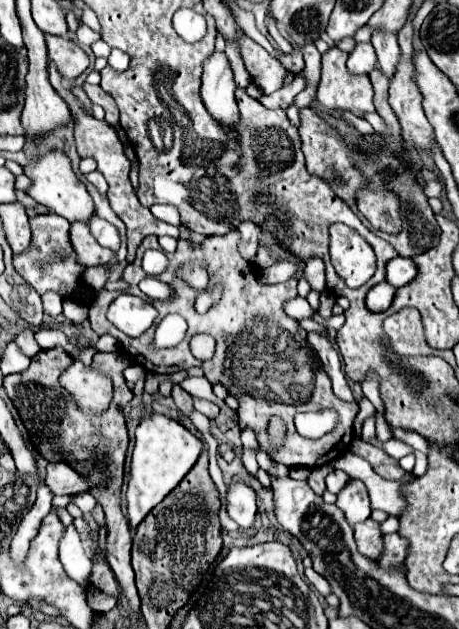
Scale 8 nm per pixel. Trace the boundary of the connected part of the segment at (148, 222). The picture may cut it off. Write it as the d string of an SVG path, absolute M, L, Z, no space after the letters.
M49 61L49 81L53 85L53 89L69 103L69 109L71 109L71 115L73 115L73 121L75 121L75 141L77 141L77 151L79 151L79 157L93 157L97 161L97 171L103 173L103 177L107 179L109 183L109 191L107 191L107 199L111 201L111 207L113 211L123 219L123 223L127 225L127 247L129 247L129 255L127 255L127 261L131 263L135 259L135 251L137 247L141 245L141 241L147 237L147 235L169 235L169 237L179 237L181 235L181 227L175 227L175 225L169 225L169 223L163 223L159 219L155 219L151 215L151 211L147 207L143 207L135 195L135 189L129 181L129 171L131 171L131 163L129 159L125 157L123 153L123 145L115 133L115 129L107 123L107 121L97 121L95 117L89 117L81 103L69 93L67 87L63 87L63 77L59 75L59 71L55 69L53 61Z

